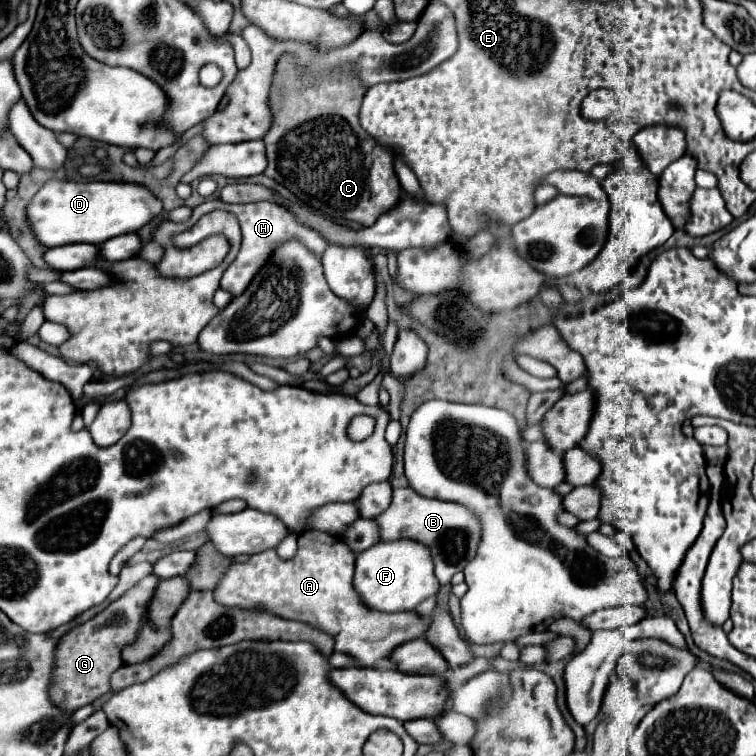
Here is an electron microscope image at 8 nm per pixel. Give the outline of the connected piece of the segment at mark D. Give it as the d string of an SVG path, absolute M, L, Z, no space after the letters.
M49 181L27 205L27 221L35 241L41 247L59 247L69 243L99 245L115 235L133 233L161 213L161 201L145 187L133 183L73 183Z

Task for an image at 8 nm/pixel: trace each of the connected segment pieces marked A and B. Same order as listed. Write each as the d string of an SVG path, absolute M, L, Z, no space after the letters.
M307 529L299 535L297 545L297 555L289 561L279 559L275 549L269 549L251 555L245 563L233 563L213 589L215 601L225 607L257 609L283 619L311 623L311 627L319 627L319 631L327 631L335 639L337 653L349 655L363 667L373 667L377 659L389 657L399 643L425 633L429 621L421 619L415 611L383 615L363 607L353 589L355 553L341 537Z
M411 487L393 489L389 509L383 511L383 515L377 515L375 523L379 527L379 541L415 539L417 543L423 543L431 551L435 561L435 575L441 585L449 585L449 579L457 571L463 571L463 567L473 559L481 539L481 525L469 509L457 503L421 497Z

